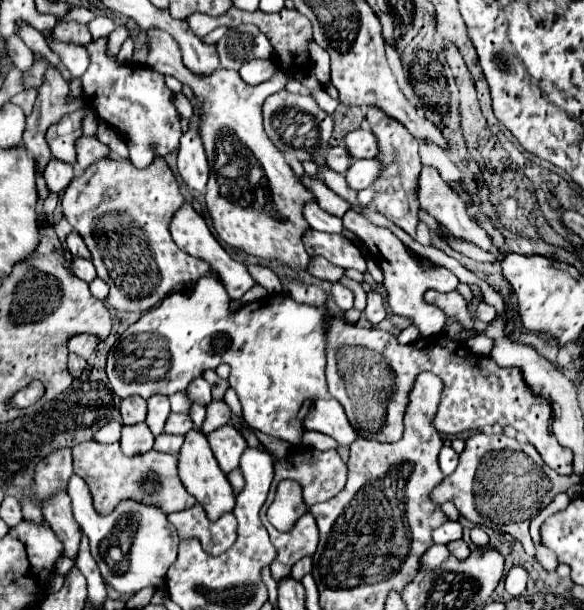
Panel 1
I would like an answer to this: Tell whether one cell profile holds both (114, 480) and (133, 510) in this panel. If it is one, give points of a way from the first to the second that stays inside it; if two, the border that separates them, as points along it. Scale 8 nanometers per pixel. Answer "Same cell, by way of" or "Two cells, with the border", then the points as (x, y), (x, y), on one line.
Two cells, with the border (104, 515), (111, 513), (126, 498), (142, 501), (150, 506), (157, 506), (161, 509)

